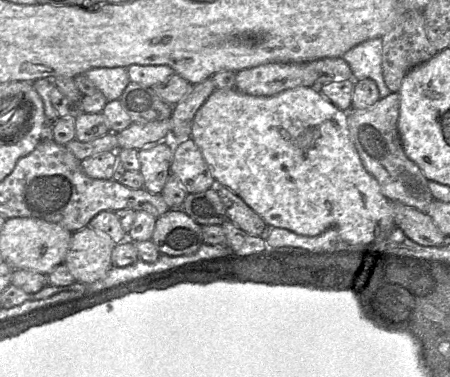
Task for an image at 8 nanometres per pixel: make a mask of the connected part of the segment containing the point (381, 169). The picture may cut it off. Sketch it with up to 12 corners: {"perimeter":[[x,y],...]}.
{"perimeter":[[398,92],[347,114],[382,194],[425,213],[434,199],[403,150]]}

